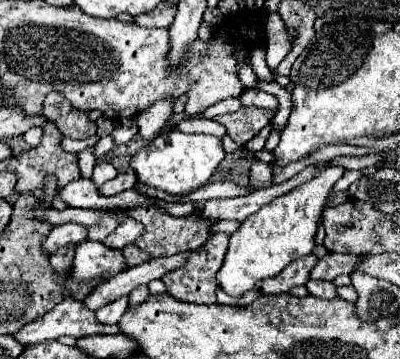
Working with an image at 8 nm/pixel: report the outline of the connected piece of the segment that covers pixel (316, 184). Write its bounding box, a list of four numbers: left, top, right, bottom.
[217,167,343,297]

